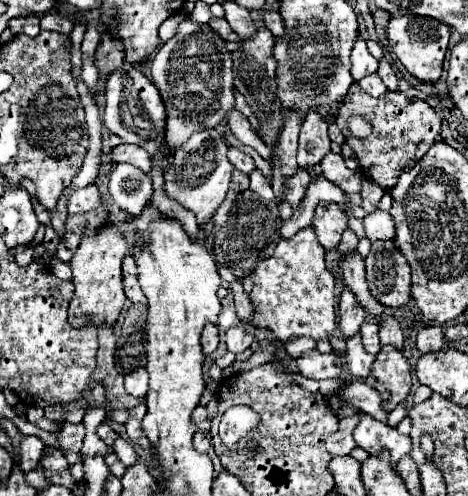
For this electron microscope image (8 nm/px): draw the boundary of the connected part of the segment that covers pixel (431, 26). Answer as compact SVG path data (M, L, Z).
M400 16L392 18L388 28L388 42L398 56L398 60L406 66L410 74L414 74L422 82L436 82L442 74L442 62L448 48L448 36L450 28L442 22L436 22L434 18L416 18L416 16Z

